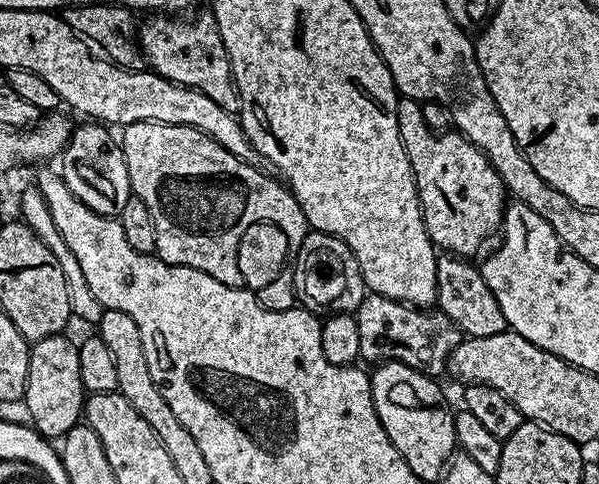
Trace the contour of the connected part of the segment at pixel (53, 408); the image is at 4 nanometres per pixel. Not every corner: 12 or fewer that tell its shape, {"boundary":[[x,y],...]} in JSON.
{"boundary":[[65,334],[30,348],[24,406],[61,440],[84,415],[80,353]]}

